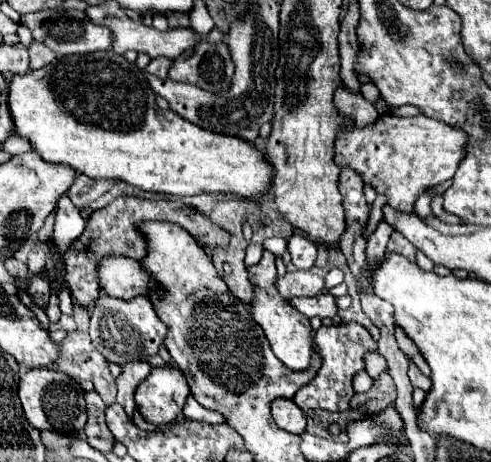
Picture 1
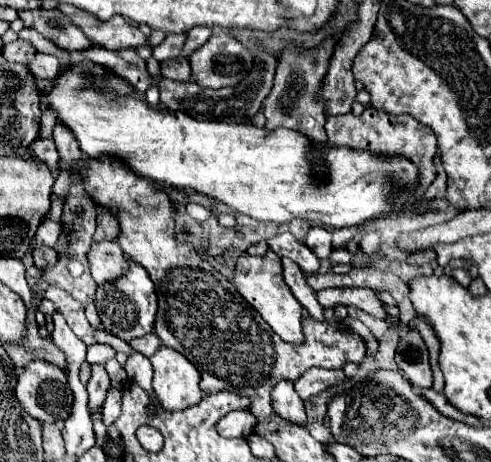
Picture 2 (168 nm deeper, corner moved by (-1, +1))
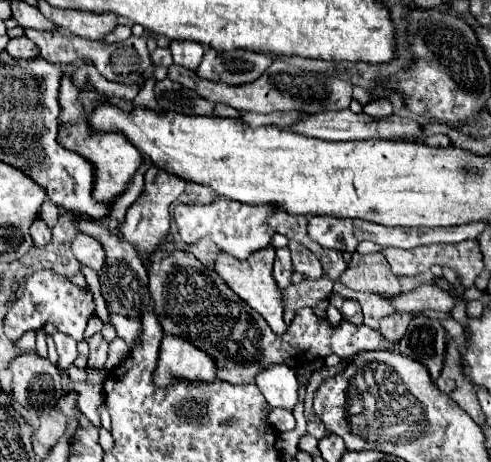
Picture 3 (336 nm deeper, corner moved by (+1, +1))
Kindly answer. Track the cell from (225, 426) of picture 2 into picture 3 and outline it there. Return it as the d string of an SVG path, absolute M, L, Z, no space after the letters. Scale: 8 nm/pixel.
M271 410L269 416L267 416L267 420L273 426L277 426L281 432L293 430L293 426L295 426L295 418L293 418L292 412L288 410Z

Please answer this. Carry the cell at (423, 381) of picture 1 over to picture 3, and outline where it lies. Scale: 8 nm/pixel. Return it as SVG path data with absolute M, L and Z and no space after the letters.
M417 314L399 340L399 352L407 358L421 362L427 370L431 380L435 382L445 356L445 338L447 332L441 328L439 320L431 314Z

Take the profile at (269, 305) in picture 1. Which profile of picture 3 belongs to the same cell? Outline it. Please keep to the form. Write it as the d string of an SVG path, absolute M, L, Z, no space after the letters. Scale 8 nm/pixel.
M273 246L263 248L245 260L239 260L239 258L233 258L231 254L221 252L217 256L217 262L215 262L215 272L229 284L229 288L233 292L239 294L241 300L245 300L253 310L257 310L265 318L265 322L275 330L275 334L285 334L289 326L283 320L283 310L285 310L283 308L283 294L281 294L275 278L273 278L273 260L275 260L275 248Z

